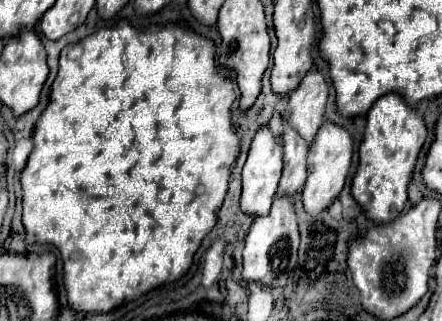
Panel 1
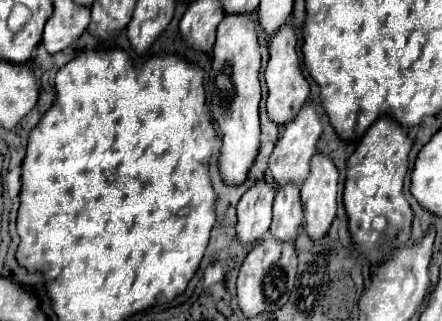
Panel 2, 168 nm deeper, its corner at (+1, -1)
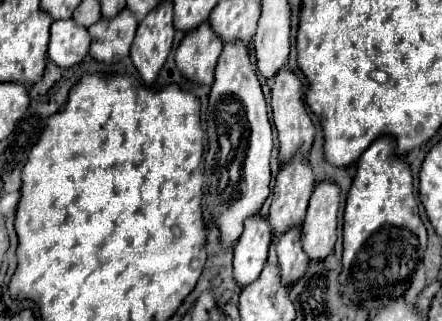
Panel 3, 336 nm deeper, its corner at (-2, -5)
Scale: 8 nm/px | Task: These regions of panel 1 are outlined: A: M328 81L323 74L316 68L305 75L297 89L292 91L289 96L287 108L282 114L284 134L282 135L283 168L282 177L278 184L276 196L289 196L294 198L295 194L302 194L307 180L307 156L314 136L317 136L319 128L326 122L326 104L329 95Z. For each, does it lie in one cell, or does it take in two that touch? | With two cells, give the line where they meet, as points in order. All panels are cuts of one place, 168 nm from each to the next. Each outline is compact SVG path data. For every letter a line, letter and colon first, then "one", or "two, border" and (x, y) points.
A: two, border (284, 121), (297, 133), (309, 146)

